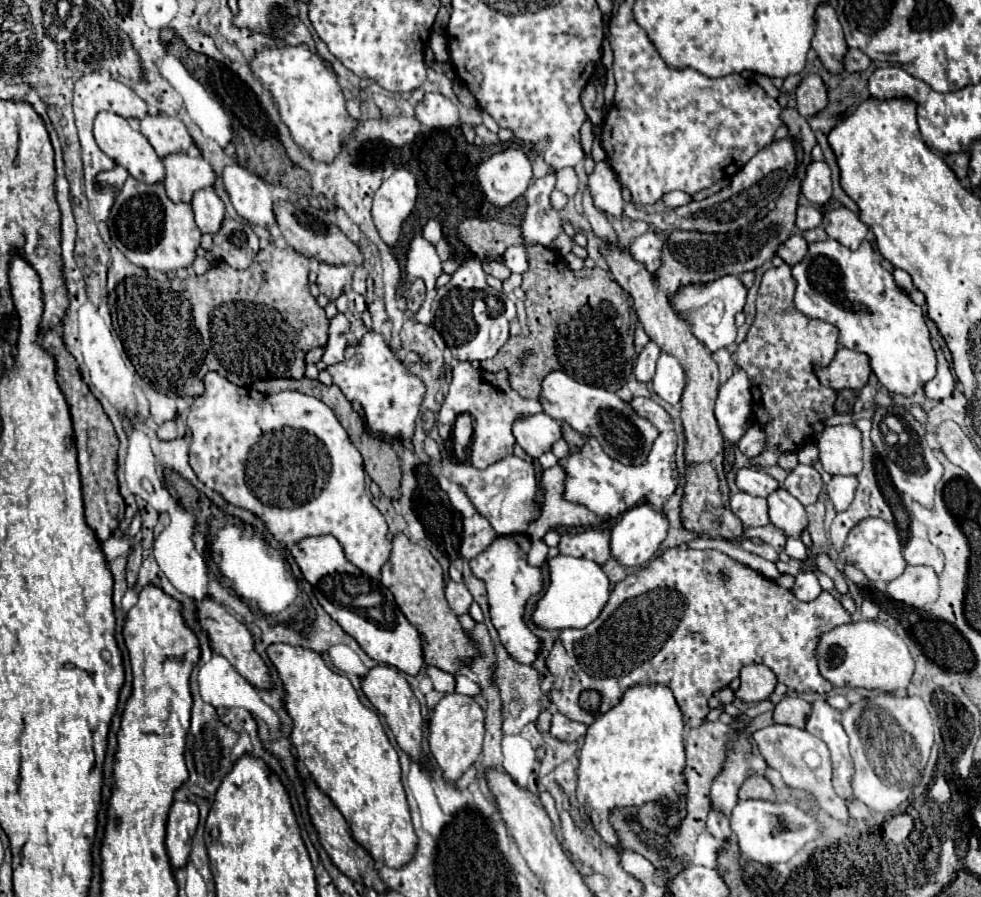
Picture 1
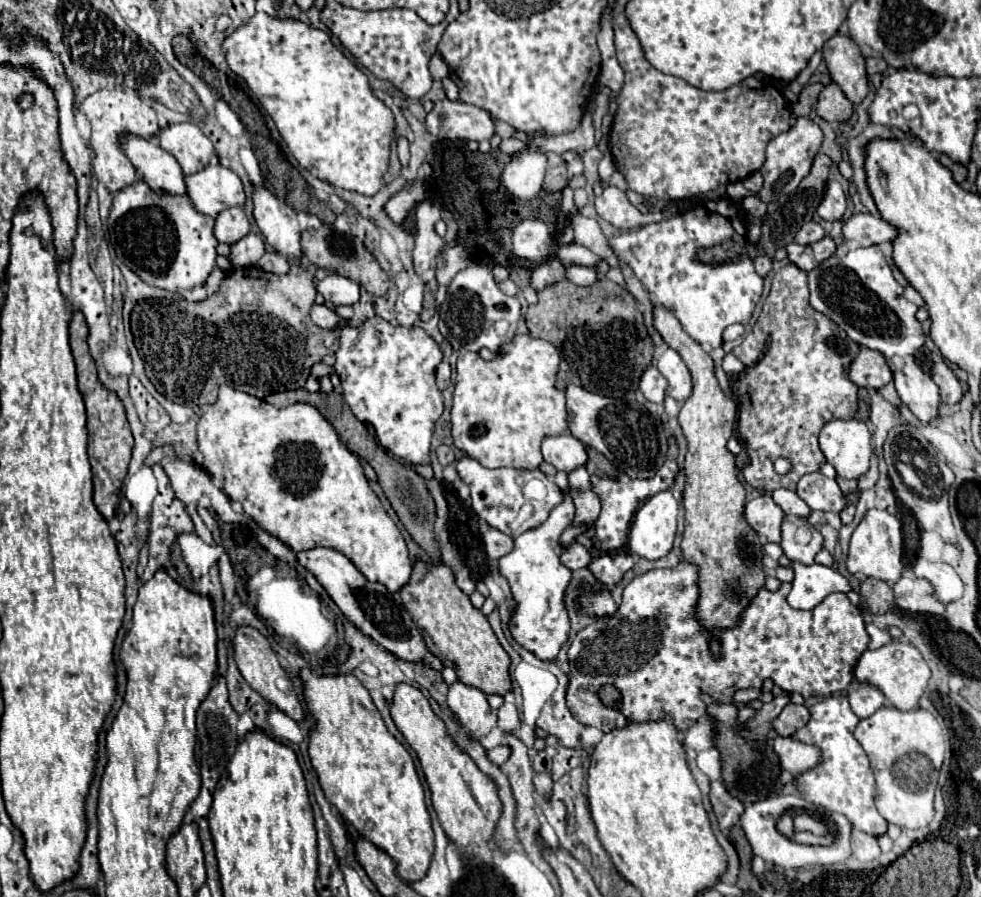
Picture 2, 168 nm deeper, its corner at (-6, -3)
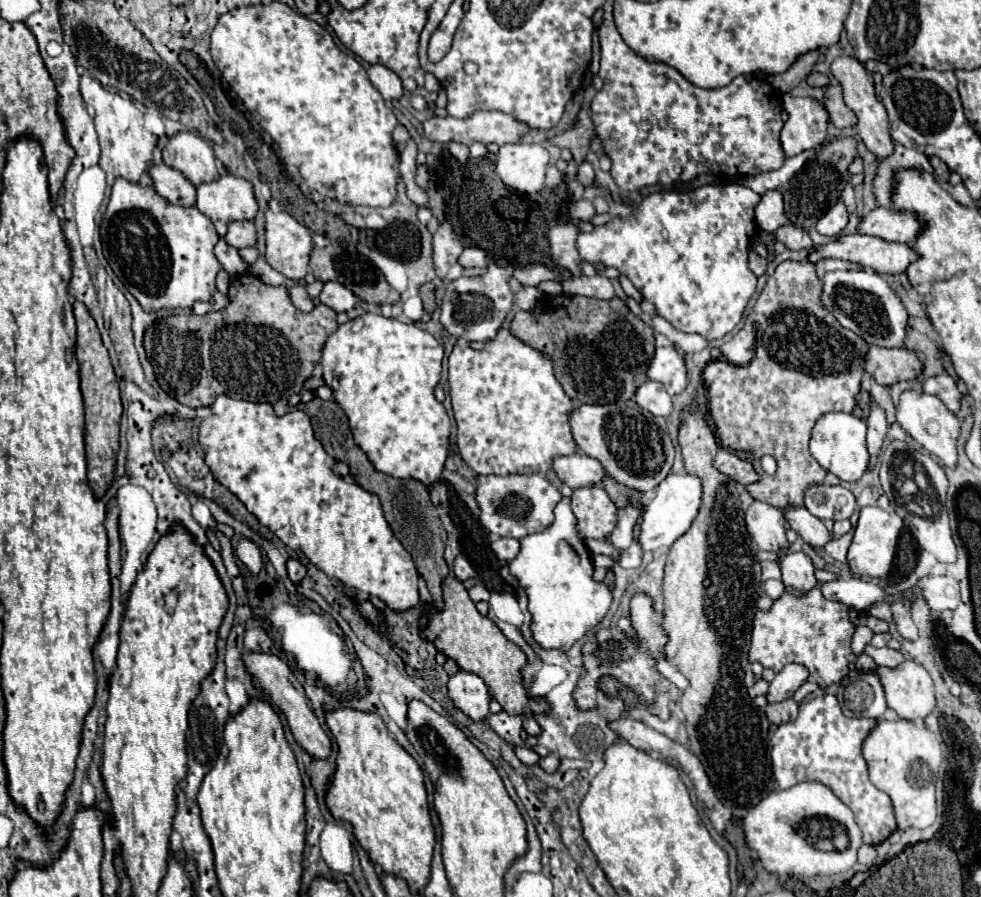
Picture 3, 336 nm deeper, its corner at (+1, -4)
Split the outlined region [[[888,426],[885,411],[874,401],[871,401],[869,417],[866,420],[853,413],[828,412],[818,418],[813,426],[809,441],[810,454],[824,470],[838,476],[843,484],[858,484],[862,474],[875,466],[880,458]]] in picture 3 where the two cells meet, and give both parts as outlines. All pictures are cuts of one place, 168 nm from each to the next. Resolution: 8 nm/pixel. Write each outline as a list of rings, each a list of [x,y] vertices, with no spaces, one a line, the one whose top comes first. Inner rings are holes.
[[[871,401],[871,409],[867,421],[867,448],[871,455],[869,467],[875,466],[880,458],[882,446],[887,434],[887,416],[879,404]]]
[[[847,412],[824,414],[813,426],[809,451],[824,470],[838,476],[843,484],[850,485],[848,482],[858,484],[862,474],[870,469],[871,455],[867,448],[867,421]]]

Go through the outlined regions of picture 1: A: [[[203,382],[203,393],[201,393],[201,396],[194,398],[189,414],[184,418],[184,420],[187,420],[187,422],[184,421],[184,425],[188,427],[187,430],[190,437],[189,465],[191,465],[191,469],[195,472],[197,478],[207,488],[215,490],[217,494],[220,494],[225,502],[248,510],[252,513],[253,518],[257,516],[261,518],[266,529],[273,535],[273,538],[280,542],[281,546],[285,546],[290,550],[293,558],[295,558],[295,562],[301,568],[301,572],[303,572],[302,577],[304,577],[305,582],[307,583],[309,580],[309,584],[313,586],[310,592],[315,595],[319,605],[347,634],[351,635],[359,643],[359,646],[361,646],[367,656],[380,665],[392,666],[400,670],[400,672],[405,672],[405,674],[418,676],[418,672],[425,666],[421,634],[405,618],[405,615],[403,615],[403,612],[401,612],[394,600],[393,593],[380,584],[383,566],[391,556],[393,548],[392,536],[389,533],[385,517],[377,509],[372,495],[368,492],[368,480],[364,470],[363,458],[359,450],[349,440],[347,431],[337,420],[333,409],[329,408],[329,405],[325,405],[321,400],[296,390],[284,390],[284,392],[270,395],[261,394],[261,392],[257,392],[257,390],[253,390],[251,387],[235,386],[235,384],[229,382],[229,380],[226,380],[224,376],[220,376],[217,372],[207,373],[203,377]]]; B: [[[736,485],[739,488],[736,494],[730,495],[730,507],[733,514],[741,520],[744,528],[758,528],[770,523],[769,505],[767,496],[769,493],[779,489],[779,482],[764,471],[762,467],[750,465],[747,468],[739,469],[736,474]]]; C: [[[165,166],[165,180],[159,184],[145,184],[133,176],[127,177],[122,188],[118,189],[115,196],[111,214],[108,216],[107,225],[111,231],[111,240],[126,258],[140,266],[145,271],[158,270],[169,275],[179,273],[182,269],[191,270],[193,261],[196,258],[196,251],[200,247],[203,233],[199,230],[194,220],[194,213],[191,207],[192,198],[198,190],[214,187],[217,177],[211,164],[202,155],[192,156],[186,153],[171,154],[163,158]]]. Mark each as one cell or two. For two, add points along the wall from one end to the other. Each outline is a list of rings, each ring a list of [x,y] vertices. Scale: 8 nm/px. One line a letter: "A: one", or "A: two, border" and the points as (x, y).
A: two, border (290, 549), (303, 537), (330, 534), (354, 565), (379, 581)
B: two, border (739, 491), (746, 491), (765, 499)
C: two, border (162, 183), (167, 194), (175, 202), (183, 201), (189, 203)

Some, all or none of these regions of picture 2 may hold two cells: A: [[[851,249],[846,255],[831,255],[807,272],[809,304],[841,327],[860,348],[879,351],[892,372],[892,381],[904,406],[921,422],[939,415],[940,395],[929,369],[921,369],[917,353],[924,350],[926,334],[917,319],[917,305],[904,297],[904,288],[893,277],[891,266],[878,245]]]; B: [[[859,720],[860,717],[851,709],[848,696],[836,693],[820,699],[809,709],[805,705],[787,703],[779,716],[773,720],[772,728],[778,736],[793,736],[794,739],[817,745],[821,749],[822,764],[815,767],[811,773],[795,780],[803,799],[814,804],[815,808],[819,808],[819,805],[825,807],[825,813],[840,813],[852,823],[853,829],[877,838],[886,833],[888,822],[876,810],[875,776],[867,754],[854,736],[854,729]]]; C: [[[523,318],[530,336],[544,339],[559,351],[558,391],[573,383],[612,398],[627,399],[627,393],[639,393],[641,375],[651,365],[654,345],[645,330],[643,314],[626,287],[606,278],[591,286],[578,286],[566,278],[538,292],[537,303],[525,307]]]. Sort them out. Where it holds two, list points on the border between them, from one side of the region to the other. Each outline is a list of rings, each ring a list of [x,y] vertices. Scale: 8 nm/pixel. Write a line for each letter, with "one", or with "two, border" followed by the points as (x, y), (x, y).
A: one
B: two, border (809, 709), (808, 721), (793, 735)
C: one

